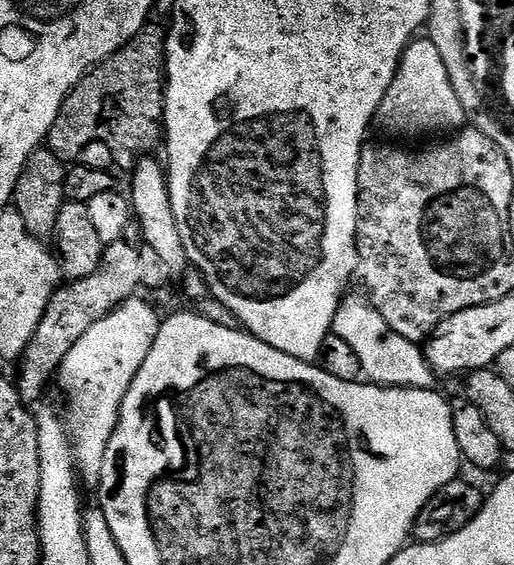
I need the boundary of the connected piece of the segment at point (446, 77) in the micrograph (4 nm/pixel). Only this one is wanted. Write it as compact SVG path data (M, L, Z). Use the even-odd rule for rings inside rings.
M413 38L400 59L400 67L396 70L394 81L390 81L390 89L386 89L386 97L382 97L382 105L376 110L375 122L381 123L386 130L393 131L396 135L432 135L435 131L455 132L465 126L464 119L466 112L462 109L462 101L458 101L458 93L454 93L454 85L450 85L450 73L446 73L442 53L438 53L432 39Z

